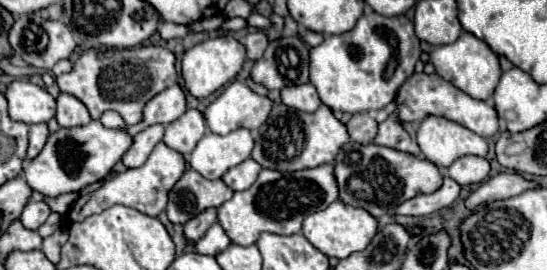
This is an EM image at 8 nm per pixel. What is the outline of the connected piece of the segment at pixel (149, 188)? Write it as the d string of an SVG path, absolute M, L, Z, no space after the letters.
M164 142L156 144L156 148L152 150L150 158L144 162L144 166L138 168L128 168L126 172L118 174L116 178L108 180L100 190L96 190L94 194L88 196L78 196L78 200L70 206L68 214L66 214L66 224L74 224L74 222L82 222L92 214L98 214L114 204L122 204L122 206L130 206L142 214L148 216L158 216L162 210L166 210L166 202L168 202L168 192L172 190L172 186L180 180L180 176L186 170L186 160L180 152L168 148Z

